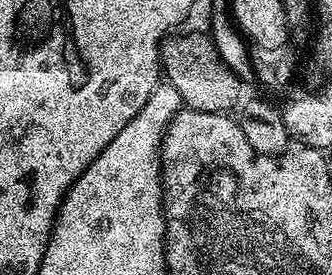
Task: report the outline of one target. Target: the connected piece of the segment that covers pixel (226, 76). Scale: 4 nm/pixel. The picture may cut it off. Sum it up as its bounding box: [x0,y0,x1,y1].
[159,33,244,114]

